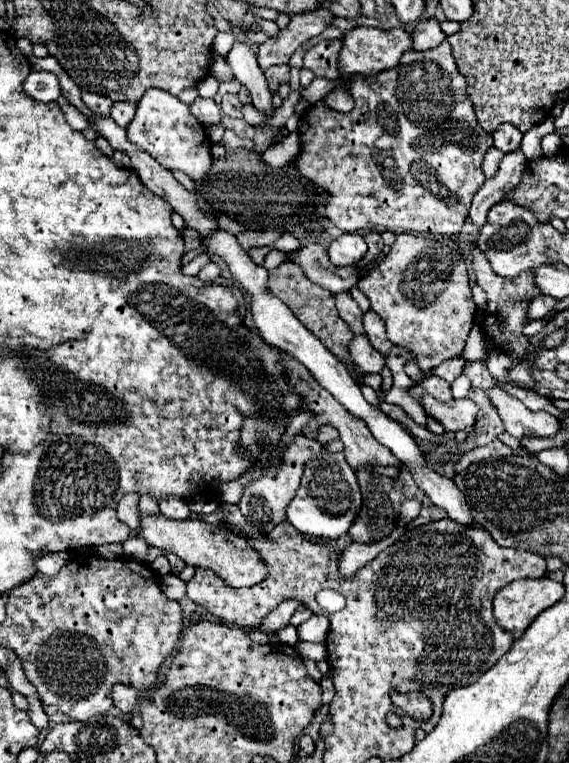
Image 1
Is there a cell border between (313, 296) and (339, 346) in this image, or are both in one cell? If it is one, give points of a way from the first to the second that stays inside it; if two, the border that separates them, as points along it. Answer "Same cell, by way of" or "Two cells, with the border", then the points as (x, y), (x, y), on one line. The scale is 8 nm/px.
Same cell, by way of (328, 321)

